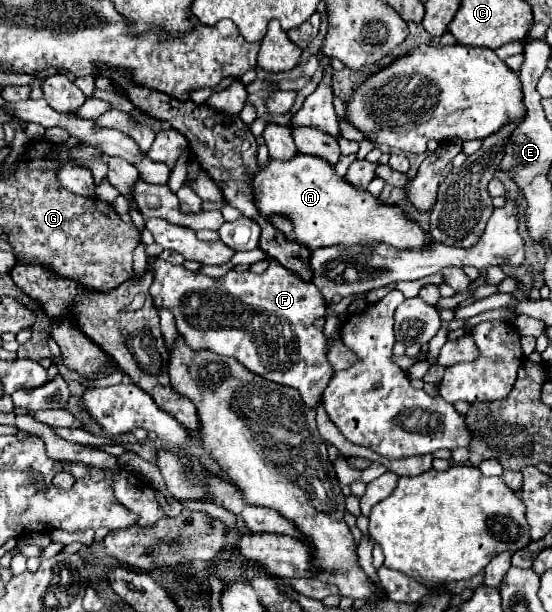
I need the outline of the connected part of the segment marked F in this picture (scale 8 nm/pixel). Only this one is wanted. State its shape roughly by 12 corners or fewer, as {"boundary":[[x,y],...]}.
{"boundary":[[148,260],[192,350],[316,410],[326,300],[276,260],[210,278]]}

